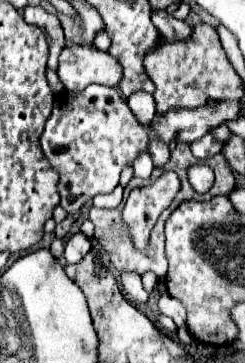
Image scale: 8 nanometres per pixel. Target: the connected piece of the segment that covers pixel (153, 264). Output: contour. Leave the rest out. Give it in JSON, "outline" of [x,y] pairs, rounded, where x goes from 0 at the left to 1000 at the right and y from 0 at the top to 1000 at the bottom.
{"outline":[[[629,463],[612,496],[543,488],[506,518],[498,559],[482,573],[465,573],[465,579],[416,579],[416,573],[376,573],[376,579],[367,579],[367,606],[376,606],[384,623],[392,623],[392,634],[384,634],[384,672],[392,672],[416,694],[441,700],[449,722],[465,727],[465,738],[473,738],[482,749],[498,749],[498,744],[555,744],[555,749],[588,755],[588,749],[620,744],[653,771],[661,771],[661,766],[678,760],[678,749],[686,749],[686,711],[678,711],[678,700],[669,700],[669,612],[678,612],[678,601],[694,595],[694,579],[702,579],[702,573],[686,573],[686,579],[669,579],[669,584],[653,590],[653,601],[645,601],[645,612],[637,612],[637,623],[629,623],[629,634],[620,634],[620,650],[612,650],[612,678],[604,678],[604,689],[588,689],[588,694],[571,694],[571,689],[555,689],[555,683],[539,678],[531,650],[522,650],[522,639],[506,639],[506,617],[498,617],[498,579],[531,529],[555,515],[624,504],[661,479],[661,463]]]}

